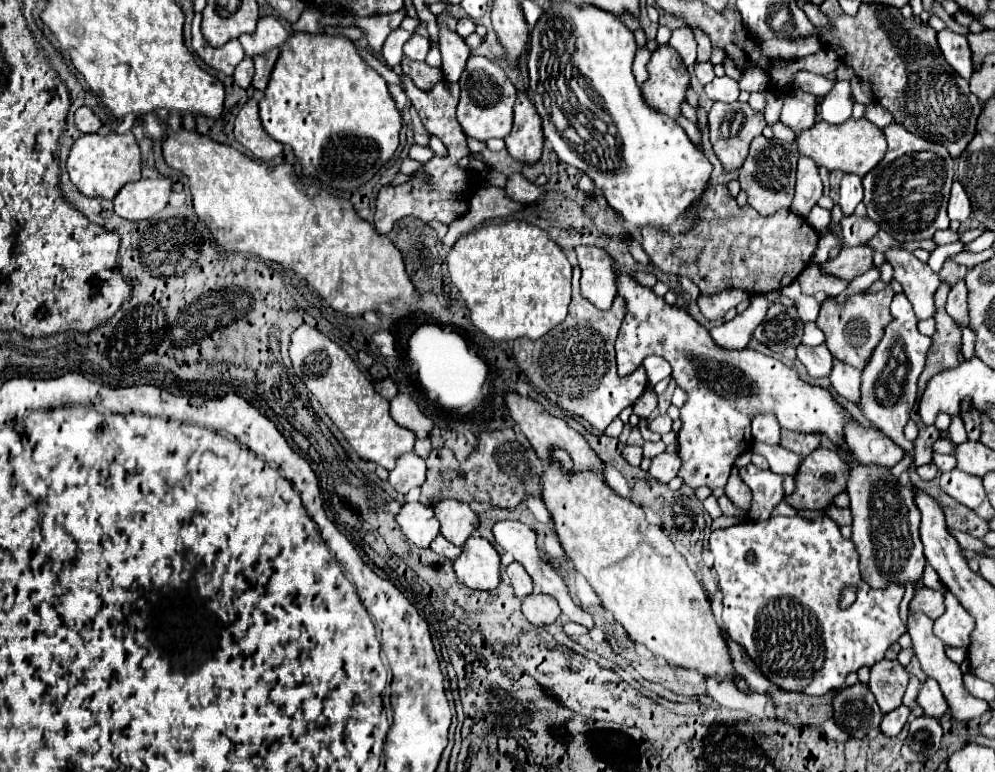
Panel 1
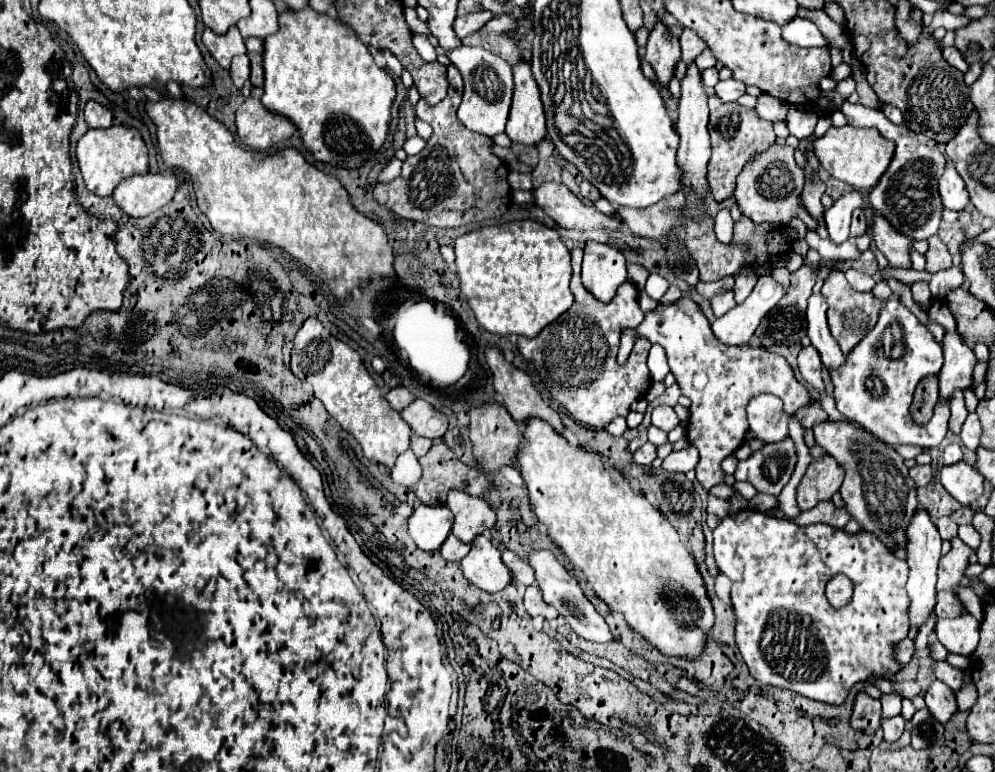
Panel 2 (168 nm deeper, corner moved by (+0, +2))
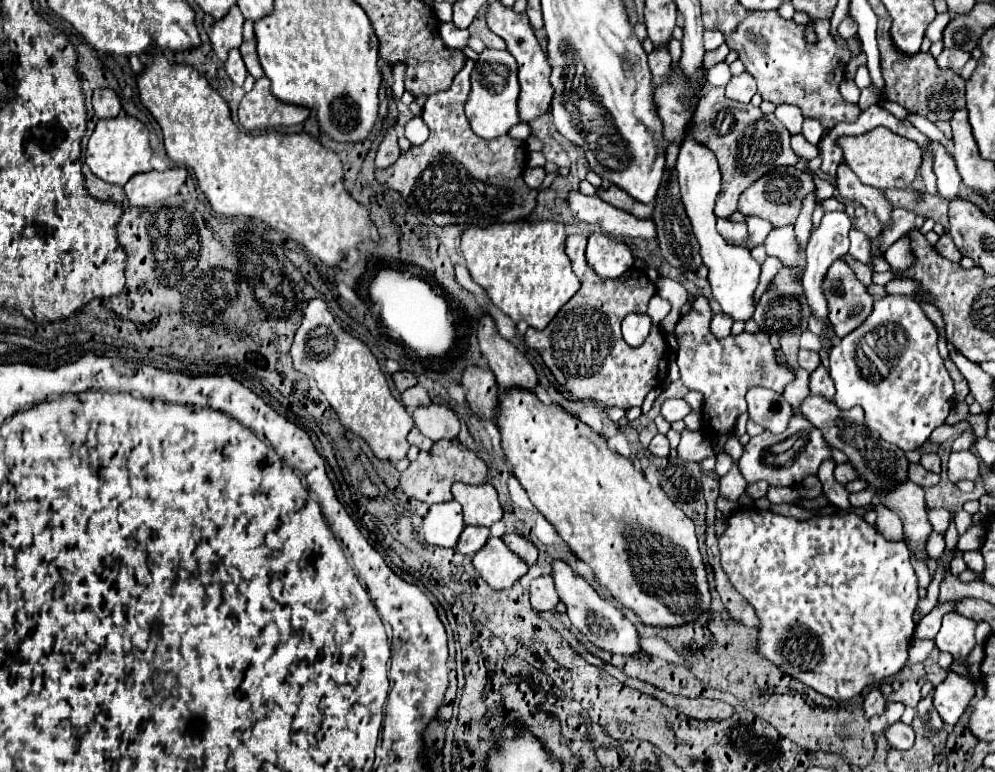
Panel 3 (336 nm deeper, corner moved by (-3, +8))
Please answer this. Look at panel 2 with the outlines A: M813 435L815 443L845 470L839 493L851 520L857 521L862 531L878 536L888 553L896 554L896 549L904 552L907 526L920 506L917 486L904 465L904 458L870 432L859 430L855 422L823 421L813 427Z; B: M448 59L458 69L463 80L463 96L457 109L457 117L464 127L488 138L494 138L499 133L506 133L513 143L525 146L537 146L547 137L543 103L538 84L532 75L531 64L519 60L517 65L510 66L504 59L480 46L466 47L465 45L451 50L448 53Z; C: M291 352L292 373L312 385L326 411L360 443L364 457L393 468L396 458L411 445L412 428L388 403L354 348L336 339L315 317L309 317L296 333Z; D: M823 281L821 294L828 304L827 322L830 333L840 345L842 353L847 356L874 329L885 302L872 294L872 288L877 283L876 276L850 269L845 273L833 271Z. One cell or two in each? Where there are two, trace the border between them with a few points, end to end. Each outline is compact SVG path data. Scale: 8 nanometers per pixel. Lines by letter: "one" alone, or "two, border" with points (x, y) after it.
A: one
B: two, border (512, 66), (513, 87), (508, 118), (505, 122), (505, 132)
C: one
D: two, border (845, 273), (845, 279), (856, 290), (871, 292)

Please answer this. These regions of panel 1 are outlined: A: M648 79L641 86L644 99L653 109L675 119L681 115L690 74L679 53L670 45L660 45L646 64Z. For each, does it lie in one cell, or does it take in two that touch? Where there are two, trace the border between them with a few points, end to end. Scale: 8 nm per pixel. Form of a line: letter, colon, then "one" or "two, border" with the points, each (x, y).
A: one

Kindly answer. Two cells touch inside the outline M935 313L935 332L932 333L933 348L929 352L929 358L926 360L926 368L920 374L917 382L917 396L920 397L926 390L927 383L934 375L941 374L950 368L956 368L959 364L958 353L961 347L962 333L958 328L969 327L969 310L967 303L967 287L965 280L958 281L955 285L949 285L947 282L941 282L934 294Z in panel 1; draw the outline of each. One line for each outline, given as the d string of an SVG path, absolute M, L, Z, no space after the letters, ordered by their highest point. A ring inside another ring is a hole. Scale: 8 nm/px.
M965 280L950 285L945 308L950 318L960 327L969 327L969 310L967 303L967 287Z
M941 282L934 294L935 332L932 333L933 348L926 360L926 368L920 374L917 382L917 396L920 397L926 390L927 383L934 375L941 374L950 368L956 368L959 364L958 353L961 347L962 333L959 325L947 314L945 304L951 286L947 282Z

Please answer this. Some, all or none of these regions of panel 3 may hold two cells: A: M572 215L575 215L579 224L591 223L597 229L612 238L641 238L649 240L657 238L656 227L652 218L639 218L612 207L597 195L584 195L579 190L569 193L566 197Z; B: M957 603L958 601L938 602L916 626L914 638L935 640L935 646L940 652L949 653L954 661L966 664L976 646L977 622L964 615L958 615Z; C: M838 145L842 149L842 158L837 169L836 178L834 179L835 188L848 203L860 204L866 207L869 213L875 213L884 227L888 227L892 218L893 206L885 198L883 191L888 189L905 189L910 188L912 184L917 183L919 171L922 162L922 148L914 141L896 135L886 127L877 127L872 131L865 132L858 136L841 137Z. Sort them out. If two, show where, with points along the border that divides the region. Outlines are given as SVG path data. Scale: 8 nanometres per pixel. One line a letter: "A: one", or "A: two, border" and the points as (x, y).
A: one
B: two, border (955, 612), (947, 612), (942, 617), (935, 639)
C: two, border (844, 159), (844, 162), (863, 183), (876, 187), (882, 192)

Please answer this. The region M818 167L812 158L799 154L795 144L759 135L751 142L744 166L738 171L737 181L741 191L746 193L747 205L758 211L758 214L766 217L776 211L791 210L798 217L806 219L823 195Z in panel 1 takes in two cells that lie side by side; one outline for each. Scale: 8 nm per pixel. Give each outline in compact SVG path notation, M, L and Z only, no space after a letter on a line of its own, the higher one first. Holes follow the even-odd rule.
M759 135L752 140L749 153L737 174L741 191L745 191L747 205L764 217L773 215L776 211L790 210L795 182L799 152L795 144L786 143L780 139L766 139Z
M799 154L795 192L790 210L798 217L806 219L810 210L823 195L823 183L819 175L819 165L810 157Z

